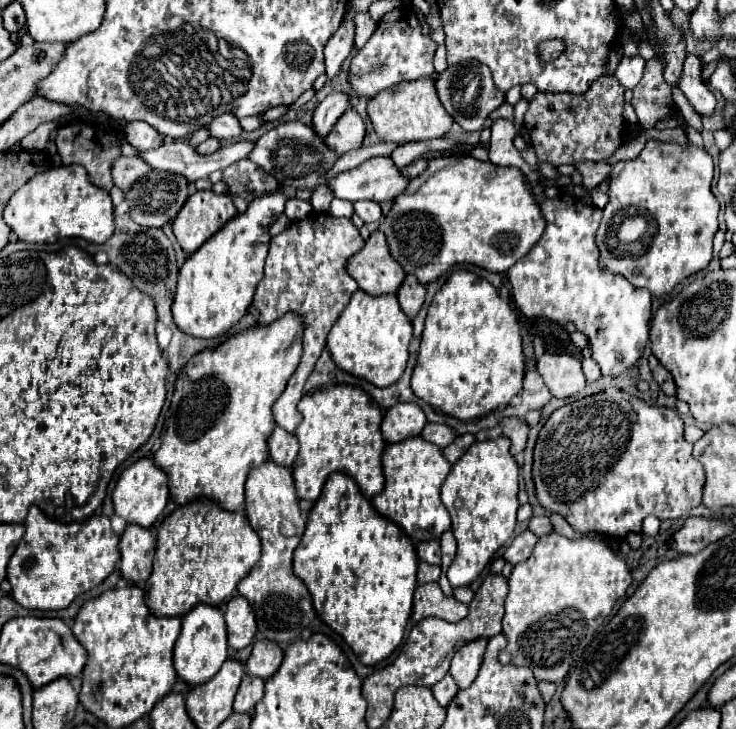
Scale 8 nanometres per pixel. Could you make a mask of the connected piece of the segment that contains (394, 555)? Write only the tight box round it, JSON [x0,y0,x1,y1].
[294,473,418,665]

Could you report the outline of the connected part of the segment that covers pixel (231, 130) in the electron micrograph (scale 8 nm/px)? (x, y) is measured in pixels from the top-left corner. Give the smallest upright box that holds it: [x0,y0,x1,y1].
[206,113,242,139]

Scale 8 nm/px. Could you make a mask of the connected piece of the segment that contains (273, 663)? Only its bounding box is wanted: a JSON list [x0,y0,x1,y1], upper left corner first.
[246,641,282,679]

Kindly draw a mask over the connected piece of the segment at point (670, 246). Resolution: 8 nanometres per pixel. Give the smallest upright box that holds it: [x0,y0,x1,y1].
[596,141,720,297]

